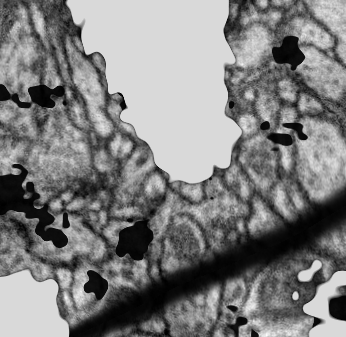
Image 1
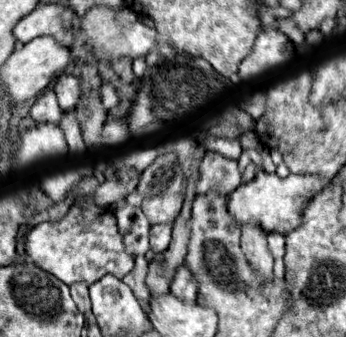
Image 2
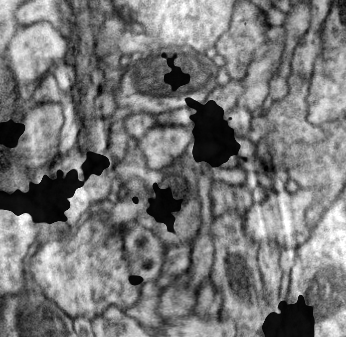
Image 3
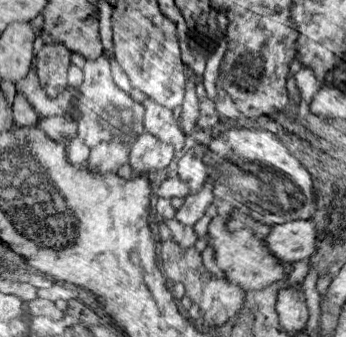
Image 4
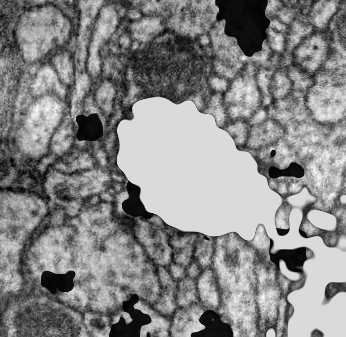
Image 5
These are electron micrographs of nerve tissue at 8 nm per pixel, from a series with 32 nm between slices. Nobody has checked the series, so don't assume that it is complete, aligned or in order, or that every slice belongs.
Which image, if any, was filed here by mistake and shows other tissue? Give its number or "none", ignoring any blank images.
4

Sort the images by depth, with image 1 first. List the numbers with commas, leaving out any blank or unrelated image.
1, 2, 3, 5

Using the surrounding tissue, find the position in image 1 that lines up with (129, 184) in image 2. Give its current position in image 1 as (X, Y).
(214, 241)

